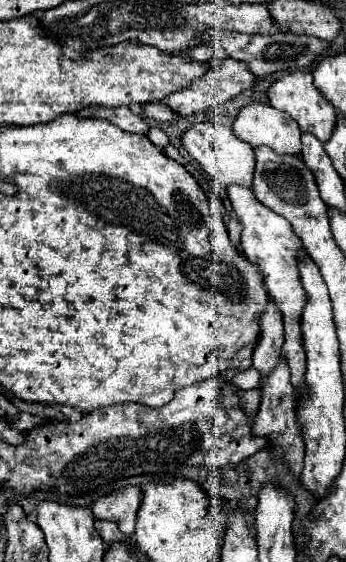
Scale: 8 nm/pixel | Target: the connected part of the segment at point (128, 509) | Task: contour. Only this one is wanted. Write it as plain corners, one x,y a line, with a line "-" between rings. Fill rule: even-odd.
127,486
123,490
113,492
109,498
99,498
93,504
95,520
113,520
121,532
135,532
135,518
141,506
141,490

